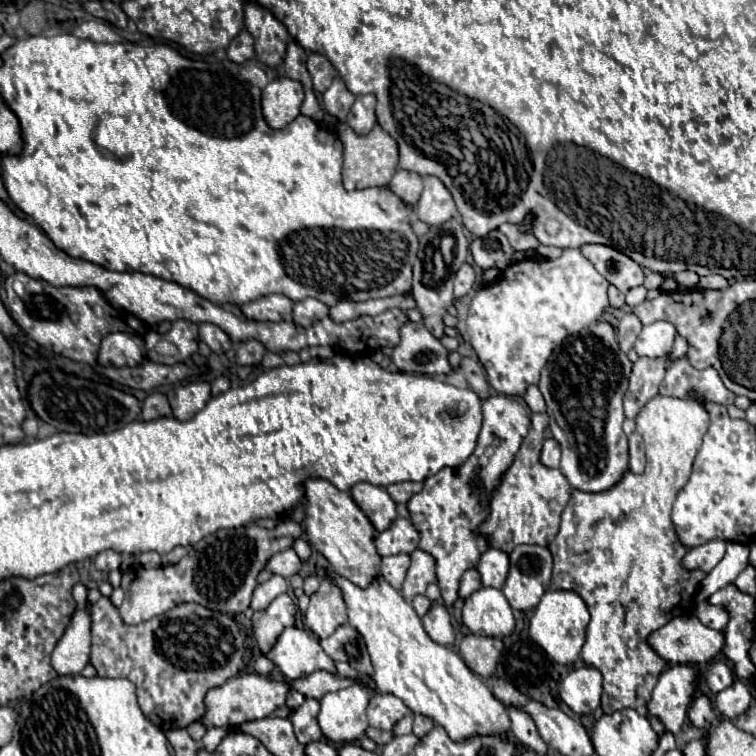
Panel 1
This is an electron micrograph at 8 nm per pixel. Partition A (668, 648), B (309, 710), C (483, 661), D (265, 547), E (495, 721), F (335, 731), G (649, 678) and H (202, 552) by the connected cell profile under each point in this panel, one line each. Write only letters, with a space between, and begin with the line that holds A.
A
B
C
D H
E
F
G

